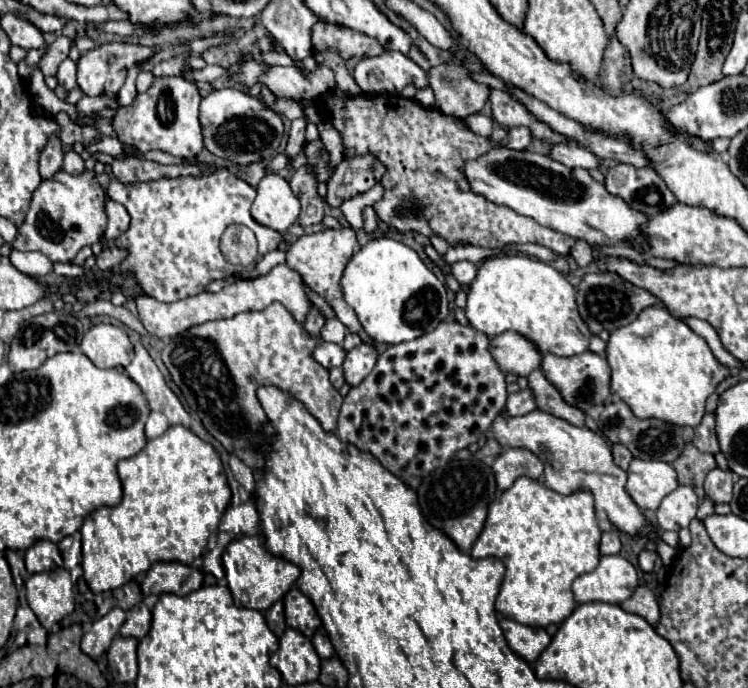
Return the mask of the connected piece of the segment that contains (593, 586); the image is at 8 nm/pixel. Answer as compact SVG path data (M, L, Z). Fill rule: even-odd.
M603 555L599 565L573 581L573 595L577 603L603 601L619 605L639 585L637 569L621 555Z

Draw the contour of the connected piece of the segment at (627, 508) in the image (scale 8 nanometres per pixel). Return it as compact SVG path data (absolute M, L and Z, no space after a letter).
M541 409L531 411L529 415L521 417L509 417L505 411L501 411L493 425L491 425L493 437L503 447L523 447L533 451L545 465L545 487L557 491L557 493L571 493L579 487L585 487L595 497L595 509L603 509L609 517L609 521L619 529L635 535L651 535L645 523L645 517L641 509L635 505L635 501L625 491L627 483L627 471L615 465L611 447L605 443L603 437L593 433L591 429L579 429L571 423L565 423L565 419L557 419L555 415L549 415Z

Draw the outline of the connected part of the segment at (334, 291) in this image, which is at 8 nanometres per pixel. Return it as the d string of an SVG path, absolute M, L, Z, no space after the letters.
M351 227L347 229L325 229L325 231L319 231L319 233L313 233L313 235L303 235L299 237L287 251L287 265L297 271L303 281L317 293L321 295L335 311L335 315L339 317L339 321L351 331L351 333L359 333L363 327L355 315L355 311L341 299L341 289L339 289L339 279L343 275L343 269L345 269L345 263L351 259L351 255L355 253L355 247L357 247L357 237L355 237L355 231Z

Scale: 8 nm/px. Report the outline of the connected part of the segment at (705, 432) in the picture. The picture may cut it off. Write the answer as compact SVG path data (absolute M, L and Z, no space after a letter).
M707 413L701 421L699 427L695 427L693 443L697 443L699 451L709 451L717 453L719 451L719 441L717 441L717 431L715 431L715 413Z

